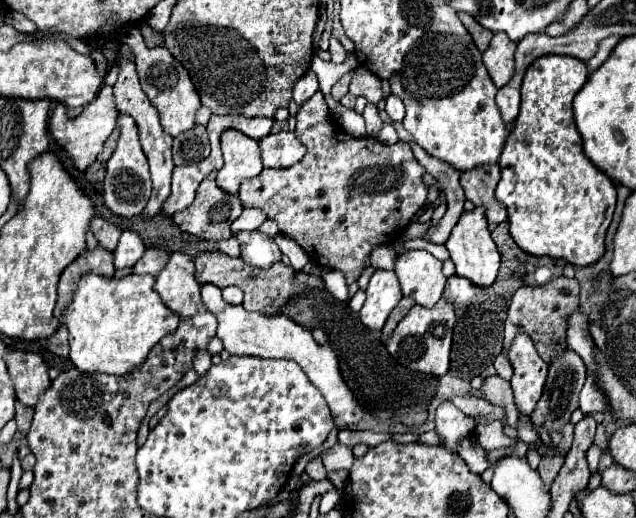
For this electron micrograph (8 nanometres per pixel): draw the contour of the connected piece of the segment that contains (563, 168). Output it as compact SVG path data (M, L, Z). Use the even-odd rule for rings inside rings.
M542 56L528 68L520 116L504 144L502 180L496 188L496 198L508 208L510 236L524 252L562 258L580 268L604 256L604 238L616 206L614 182L584 156L574 122L572 100L586 80L586 64L568 56Z

